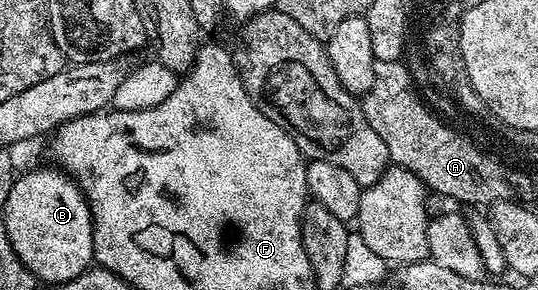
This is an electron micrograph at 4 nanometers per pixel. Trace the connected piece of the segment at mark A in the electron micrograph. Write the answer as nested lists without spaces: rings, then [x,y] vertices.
[[[374,83],[364,93],[360,105],[367,122],[371,122],[371,130],[383,138],[394,165],[417,176],[430,193],[438,192],[449,200],[458,200],[461,206],[488,206],[510,199],[511,189],[508,182],[501,180],[501,172],[481,152],[473,152],[465,140],[457,140],[453,132],[445,132],[447,124],[437,117],[440,115],[430,111],[420,99],[417,101],[407,89],[381,83]]]

